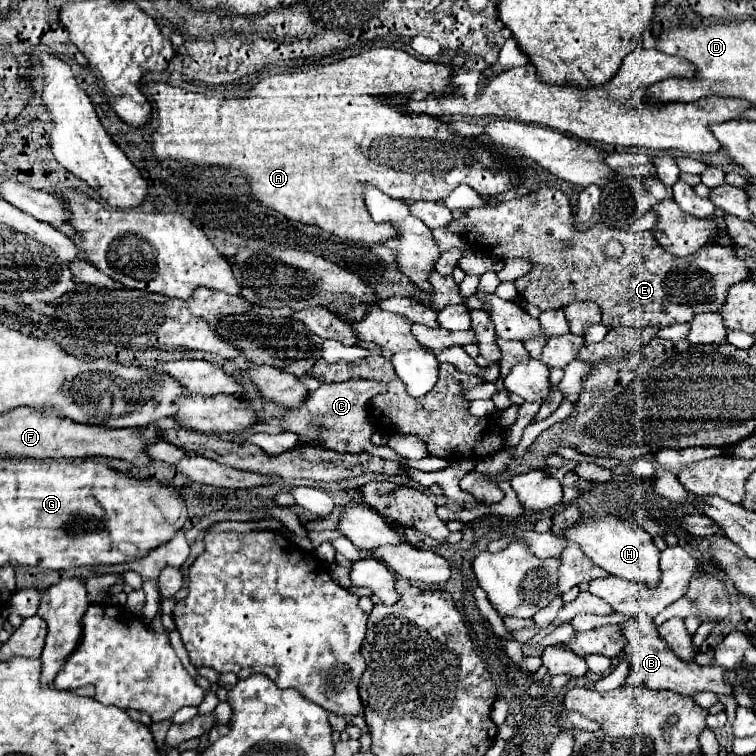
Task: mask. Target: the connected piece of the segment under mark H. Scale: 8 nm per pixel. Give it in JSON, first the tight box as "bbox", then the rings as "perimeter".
{"bbox":[564,512,660,590],"perimeter":[[[594,512],[592,516],[582,520],[574,528],[566,528],[564,536],[566,536],[566,540],[576,542],[582,548],[582,552],[594,564],[604,568],[608,574],[626,578],[626,580],[634,580],[638,584],[646,584],[652,590],[658,586],[658,582],[660,582],[660,564],[658,564],[660,550],[654,546],[652,536],[646,530],[642,530],[640,526],[636,526],[634,522],[622,520],[614,514]]]}

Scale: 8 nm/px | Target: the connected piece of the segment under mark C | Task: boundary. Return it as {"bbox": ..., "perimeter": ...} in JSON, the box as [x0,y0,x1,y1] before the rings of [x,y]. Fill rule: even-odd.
{"bbox":[282,380,449,472],"perimeter":[[[346,380],[346,382],[340,382],[340,384],[324,384],[316,392],[310,394],[310,398],[304,402],[304,406],[300,410],[288,410],[286,416],[282,418],[282,424],[284,424],[286,432],[306,436],[310,442],[322,442],[330,450],[350,452],[350,454],[368,452],[372,456],[382,456],[382,458],[388,458],[388,460],[394,458],[394,460],[400,460],[409,467],[425,472],[434,472],[448,467],[449,461],[443,458],[427,456],[429,458],[414,461],[406,460],[406,458],[394,454],[394,450],[390,450],[388,446],[374,446],[370,442],[370,436],[374,434],[374,426],[364,424],[364,404],[370,398],[374,398],[376,394],[384,394],[384,390],[388,390],[388,388],[380,382],[376,382],[376,380]],[[318,418],[326,422],[324,430],[318,430],[316,426],[312,426],[312,420],[318,420]]]}

